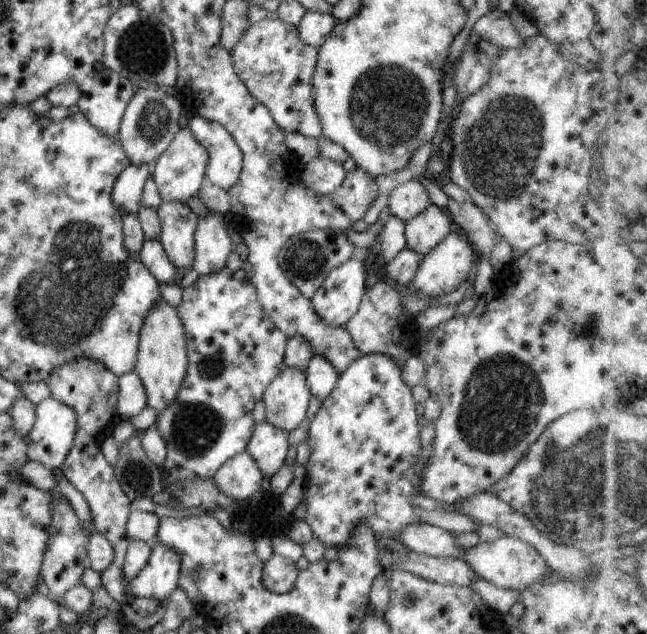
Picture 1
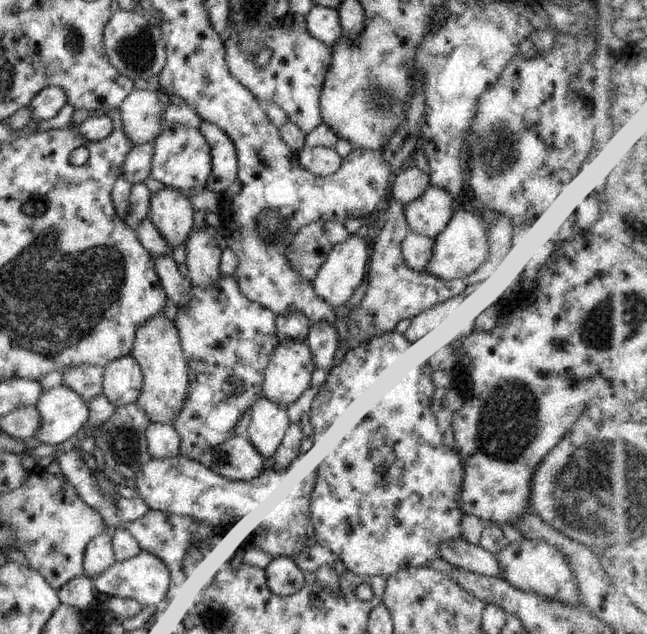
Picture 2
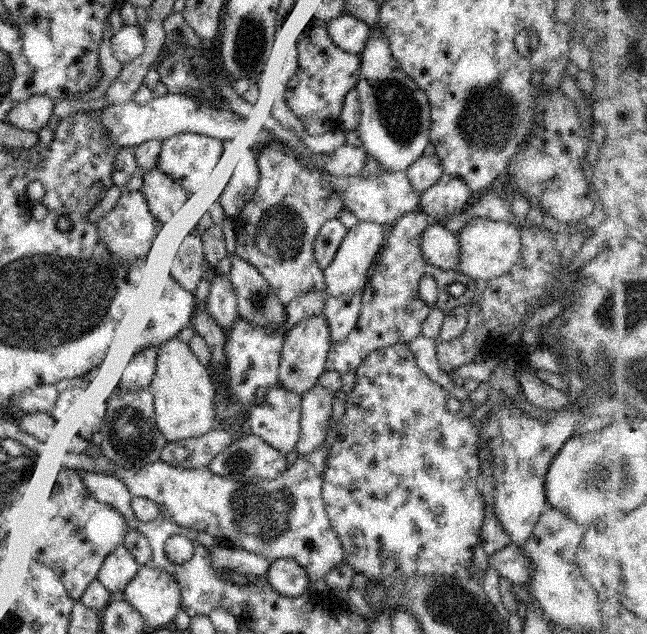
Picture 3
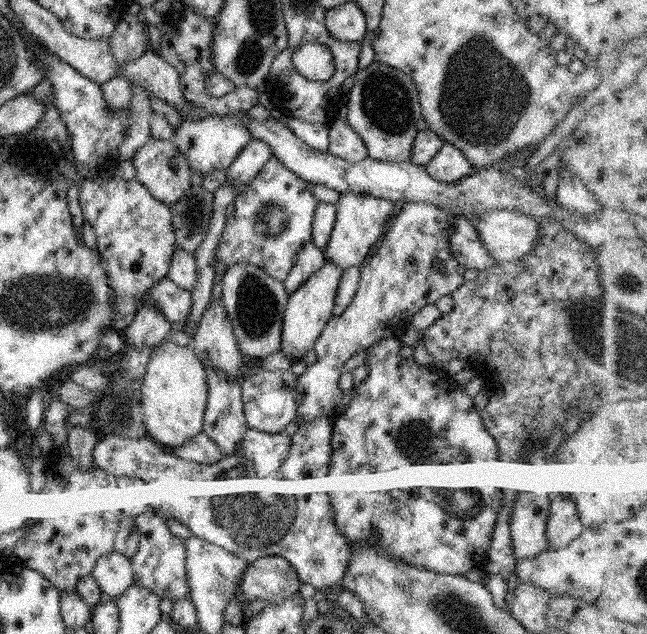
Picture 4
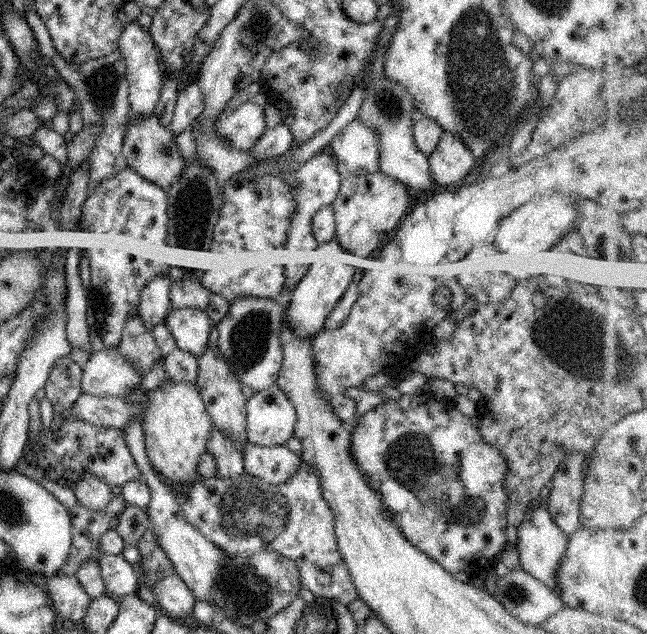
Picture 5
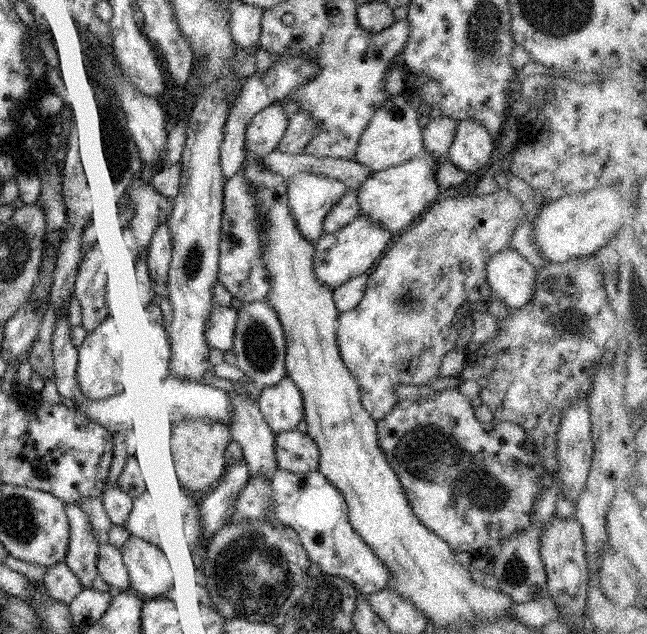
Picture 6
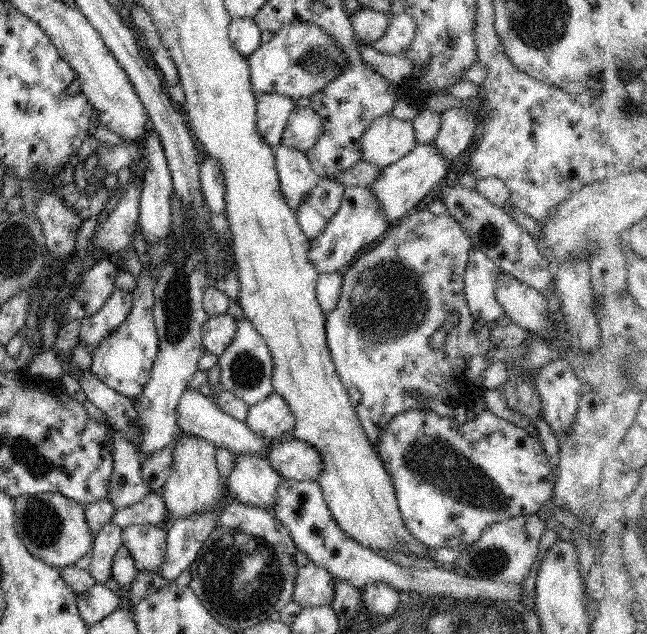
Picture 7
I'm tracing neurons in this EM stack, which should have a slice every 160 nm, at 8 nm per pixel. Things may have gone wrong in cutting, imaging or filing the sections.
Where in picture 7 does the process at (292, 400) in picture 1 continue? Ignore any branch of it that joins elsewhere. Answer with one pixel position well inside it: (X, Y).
(360, 221)

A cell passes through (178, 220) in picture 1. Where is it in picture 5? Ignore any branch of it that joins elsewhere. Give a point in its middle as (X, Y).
(150, 150)

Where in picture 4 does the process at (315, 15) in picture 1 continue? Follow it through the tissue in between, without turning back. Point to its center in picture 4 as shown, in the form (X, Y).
(346, 23)

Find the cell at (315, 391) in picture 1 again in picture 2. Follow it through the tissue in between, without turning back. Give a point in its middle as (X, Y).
(321, 337)

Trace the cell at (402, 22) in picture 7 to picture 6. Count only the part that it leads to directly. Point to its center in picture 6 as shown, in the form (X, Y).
(317, 24)

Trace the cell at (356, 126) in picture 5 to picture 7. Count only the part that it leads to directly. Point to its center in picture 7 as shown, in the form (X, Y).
(386, 141)

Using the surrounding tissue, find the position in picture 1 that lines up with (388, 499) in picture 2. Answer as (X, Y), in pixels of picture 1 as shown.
(382, 494)

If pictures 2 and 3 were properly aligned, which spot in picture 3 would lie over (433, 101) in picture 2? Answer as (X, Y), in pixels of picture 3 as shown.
(448, 111)

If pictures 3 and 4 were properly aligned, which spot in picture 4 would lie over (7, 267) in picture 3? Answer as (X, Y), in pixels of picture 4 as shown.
(17, 266)

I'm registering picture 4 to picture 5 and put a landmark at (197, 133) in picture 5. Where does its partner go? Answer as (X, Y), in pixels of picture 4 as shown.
(196, 133)

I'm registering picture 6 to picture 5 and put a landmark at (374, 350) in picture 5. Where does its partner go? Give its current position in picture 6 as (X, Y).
(387, 339)

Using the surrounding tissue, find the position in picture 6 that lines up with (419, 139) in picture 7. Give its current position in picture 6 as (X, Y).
(435, 135)

